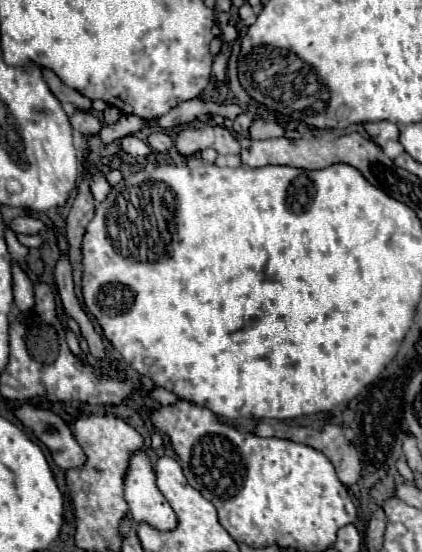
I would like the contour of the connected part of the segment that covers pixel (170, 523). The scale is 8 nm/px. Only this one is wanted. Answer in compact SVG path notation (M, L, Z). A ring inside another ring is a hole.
M144 449L136 451L128 463L124 495L136 523L146 521L160 531L176 527L176 513L158 491L150 455Z

